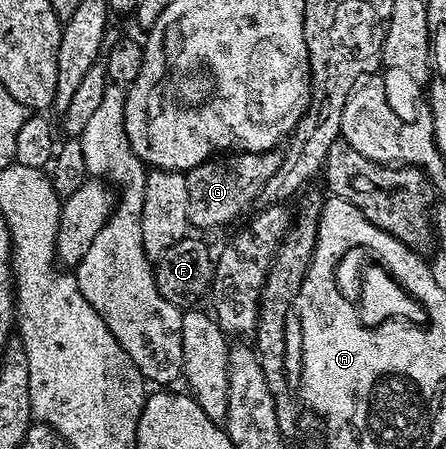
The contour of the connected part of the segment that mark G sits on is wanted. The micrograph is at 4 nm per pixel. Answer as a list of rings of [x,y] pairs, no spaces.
[[[269,151],[257,156],[254,153],[240,153],[227,165],[224,161],[209,159],[201,165],[195,165],[187,170],[188,190],[190,203],[186,207],[188,224],[200,229],[212,229],[215,225],[224,225],[227,221],[238,216],[249,204],[255,202],[262,191],[266,179],[276,173],[278,157],[275,152]]]

